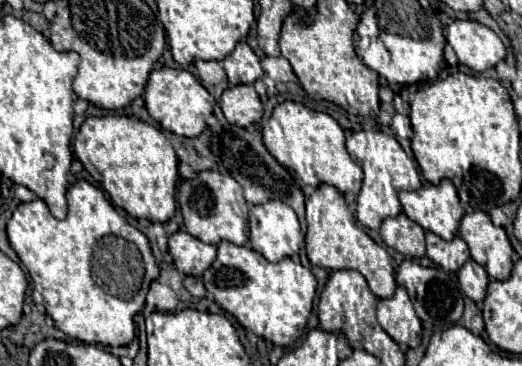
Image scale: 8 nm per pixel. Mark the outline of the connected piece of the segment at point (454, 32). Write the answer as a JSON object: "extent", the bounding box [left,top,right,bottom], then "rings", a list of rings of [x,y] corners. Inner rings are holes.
{"extent":[445,20,505,72],"rings":[[[453,20],[445,28],[445,38],[453,46],[459,62],[475,72],[489,70],[505,58],[505,46],[499,36],[473,20]]]}

